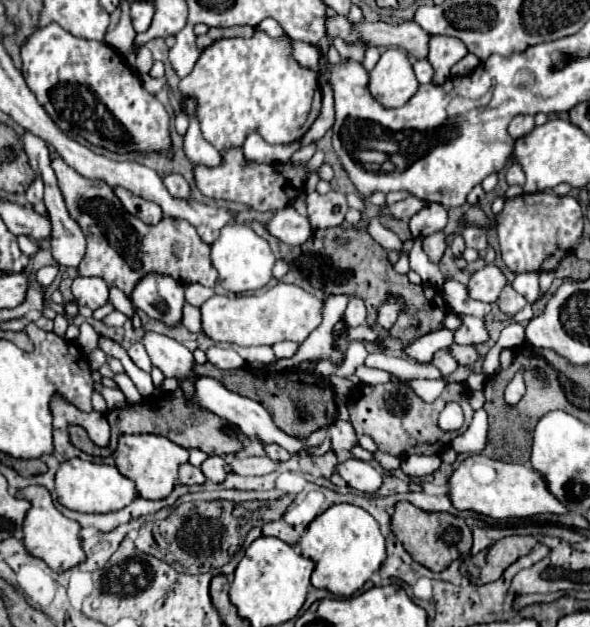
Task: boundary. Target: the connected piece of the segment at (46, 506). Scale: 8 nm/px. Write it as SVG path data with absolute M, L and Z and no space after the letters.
M31 485L21 489L21 497L31 501L31 509L25 517L23 523L23 543L27 547L27 551L39 559L43 559L55 573L63 573L79 563L85 561L85 551L81 547L81 537L79 537L79 523L67 519L63 513L59 513L53 505L53 499L49 495L47 489L39 487L39 485Z

